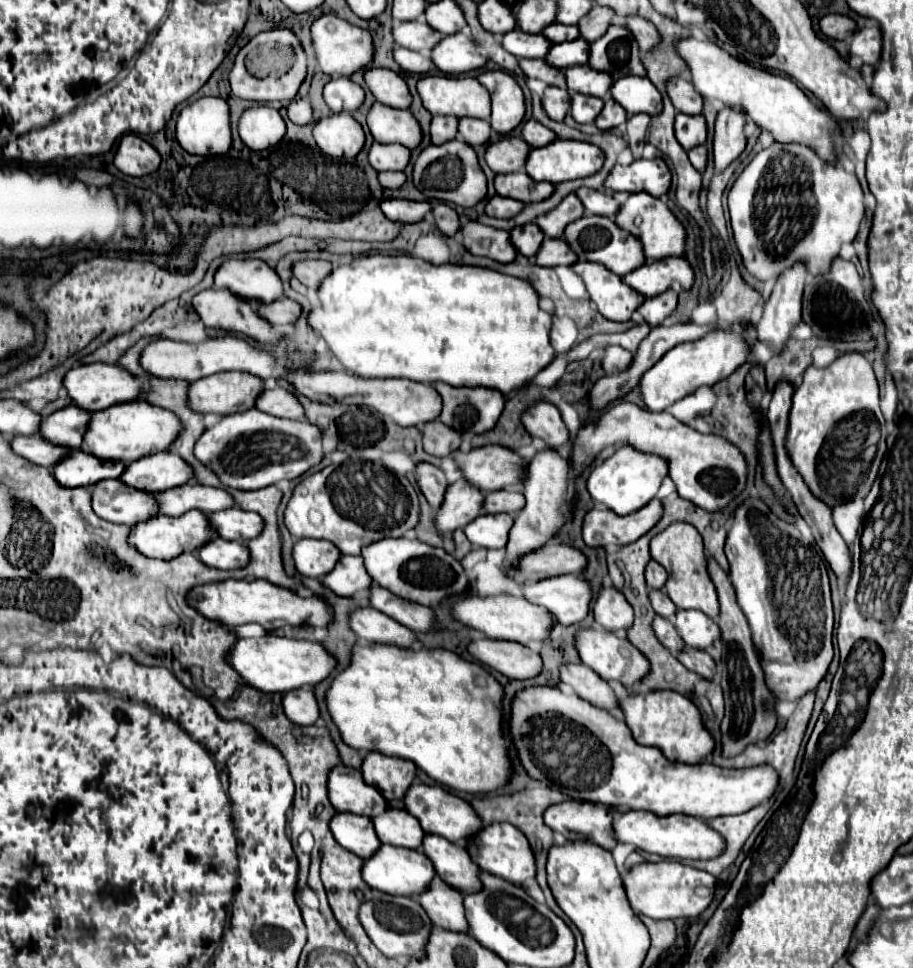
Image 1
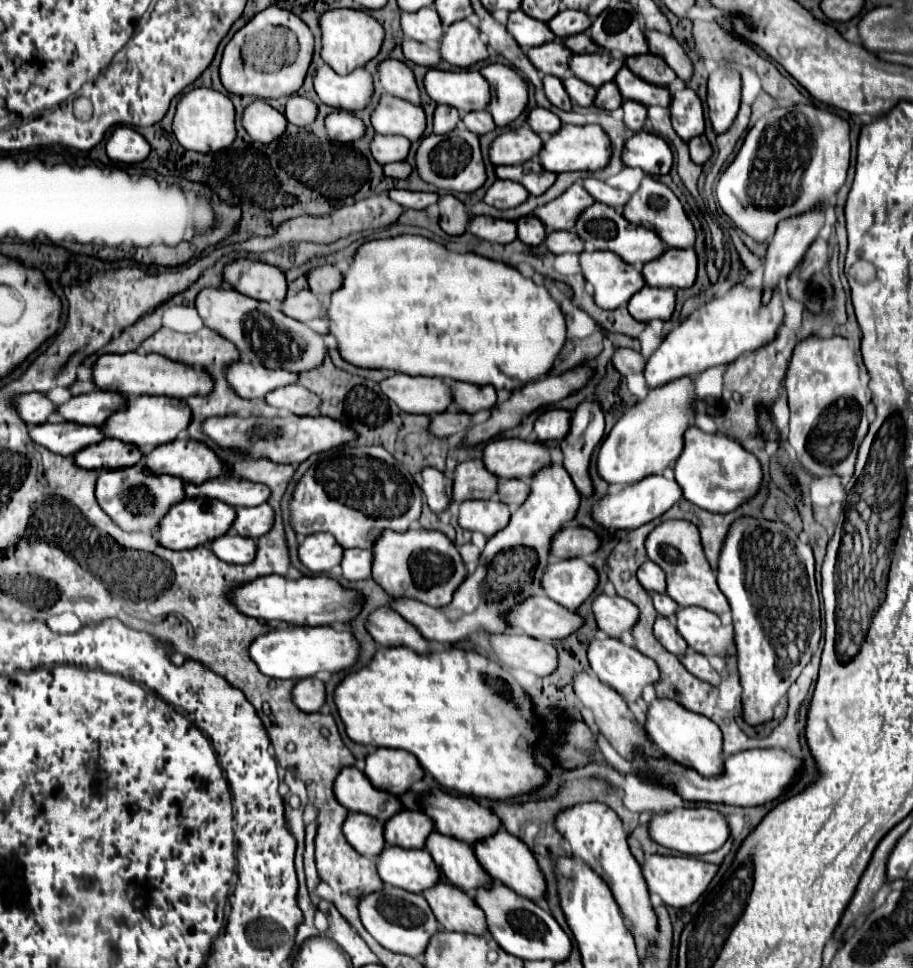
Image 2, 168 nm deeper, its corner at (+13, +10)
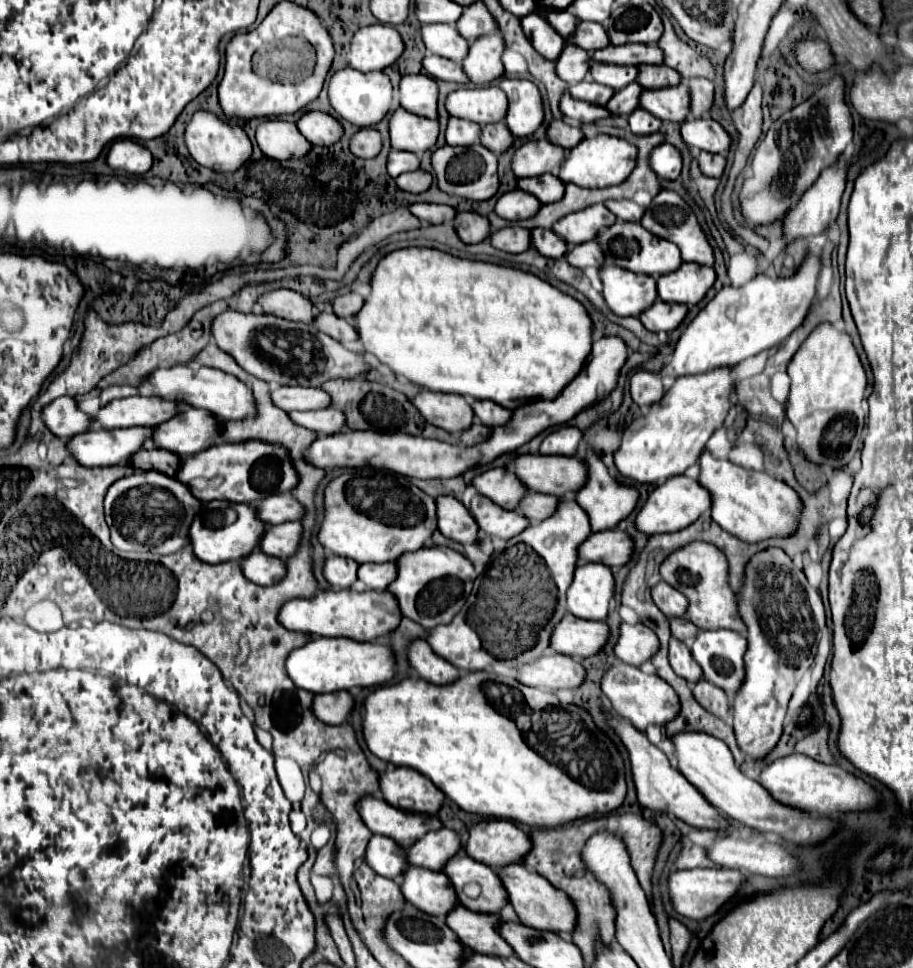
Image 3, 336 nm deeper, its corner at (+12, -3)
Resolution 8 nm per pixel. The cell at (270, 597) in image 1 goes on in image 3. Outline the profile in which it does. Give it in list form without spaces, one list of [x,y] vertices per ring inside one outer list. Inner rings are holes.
[[[344,589],[320,591],[312,599],[290,599],[280,607],[276,619],[288,631],[300,631],[316,637],[348,637],[354,641],[372,641],[376,637],[388,635],[394,627],[398,627],[402,615],[396,599],[388,591],[356,593],[352,589]]]

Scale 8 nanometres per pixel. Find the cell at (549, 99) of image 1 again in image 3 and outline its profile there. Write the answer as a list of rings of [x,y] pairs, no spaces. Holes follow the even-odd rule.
[[[566,91],[560,99],[560,111],[580,123],[592,123],[600,117],[608,117],[610,113],[604,109],[604,107],[598,107],[598,105],[590,105],[586,101],[576,101],[570,97],[570,93]]]

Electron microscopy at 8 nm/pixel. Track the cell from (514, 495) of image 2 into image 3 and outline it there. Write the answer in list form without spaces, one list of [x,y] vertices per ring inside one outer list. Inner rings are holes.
[[[528,491],[526,497],[518,503],[518,511],[528,519],[530,525],[534,525],[534,523],[542,521],[544,517],[550,517],[554,513],[556,505],[558,505],[558,497]]]

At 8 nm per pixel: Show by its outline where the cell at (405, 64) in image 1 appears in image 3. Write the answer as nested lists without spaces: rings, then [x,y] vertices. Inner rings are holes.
[[[426,55],[424,61],[422,61],[422,67],[434,79],[454,81],[454,83],[468,83],[468,77],[462,71],[462,65],[460,63],[454,63],[450,59],[442,59],[438,55]]]

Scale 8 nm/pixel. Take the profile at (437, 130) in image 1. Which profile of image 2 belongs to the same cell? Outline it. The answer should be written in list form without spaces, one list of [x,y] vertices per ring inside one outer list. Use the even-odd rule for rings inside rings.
[[[437,106],[435,118],[433,118],[433,132],[435,134],[447,134],[449,130],[457,128],[459,124],[459,110],[453,106]]]

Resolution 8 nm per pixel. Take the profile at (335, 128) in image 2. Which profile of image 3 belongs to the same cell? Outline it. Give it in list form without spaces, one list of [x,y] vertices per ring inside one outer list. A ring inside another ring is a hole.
[[[366,127],[366,129],[360,129],[358,133],[352,135],[350,143],[348,143],[350,151],[360,157],[360,159],[372,159],[380,153],[380,147],[382,147],[382,139],[380,139],[380,133],[372,127]]]

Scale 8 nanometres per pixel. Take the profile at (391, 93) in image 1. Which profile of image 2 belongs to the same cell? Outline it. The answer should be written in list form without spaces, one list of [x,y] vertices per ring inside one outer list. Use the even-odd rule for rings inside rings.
[[[385,60],[379,64],[379,76],[381,76],[381,86],[391,92],[391,96],[403,98],[411,104],[419,104],[419,86],[413,74],[413,68],[407,62],[401,60]]]

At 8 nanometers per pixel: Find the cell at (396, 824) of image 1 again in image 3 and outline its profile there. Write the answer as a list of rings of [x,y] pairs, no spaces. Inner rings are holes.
[[[436,829],[418,837],[408,849],[406,857],[410,865],[418,865],[430,871],[440,871],[444,863],[460,851],[460,837],[452,829]]]

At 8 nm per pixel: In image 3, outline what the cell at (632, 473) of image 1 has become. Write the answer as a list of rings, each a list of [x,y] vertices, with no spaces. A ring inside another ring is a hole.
[[[714,369],[698,377],[678,377],[676,383],[654,403],[648,415],[634,419],[622,433],[622,443],[614,453],[614,465],[624,479],[634,483],[662,483],[668,477],[684,475],[692,467],[706,441],[722,427],[730,411],[732,379],[730,369]]]

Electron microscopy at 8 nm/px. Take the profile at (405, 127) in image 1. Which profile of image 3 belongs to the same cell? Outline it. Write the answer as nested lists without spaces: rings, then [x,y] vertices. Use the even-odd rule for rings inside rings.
[[[396,109],[388,123],[390,145],[398,151],[412,151],[418,157],[434,147],[438,137],[438,121],[408,113],[406,109]]]

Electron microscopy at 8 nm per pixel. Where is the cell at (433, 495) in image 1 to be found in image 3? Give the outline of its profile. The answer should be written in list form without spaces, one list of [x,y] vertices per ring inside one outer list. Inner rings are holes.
[[[440,495],[436,497],[436,519],[438,519],[438,531],[454,539],[462,545],[474,545],[476,543],[476,533],[478,525],[468,513],[468,509],[450,495]]]

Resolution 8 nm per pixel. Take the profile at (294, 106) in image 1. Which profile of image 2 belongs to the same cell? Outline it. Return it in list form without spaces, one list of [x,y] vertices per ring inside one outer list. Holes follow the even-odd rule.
[[[291,96],[287,102],[287,108],[285,108],[287,120],[291,124],[303,124],[303,126],[313,124],[317,118],[317,112],[319,112],[317,104],[303,96]]]

